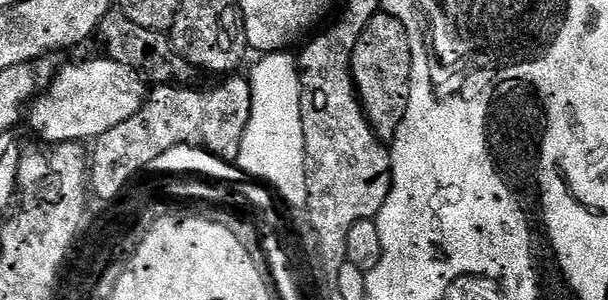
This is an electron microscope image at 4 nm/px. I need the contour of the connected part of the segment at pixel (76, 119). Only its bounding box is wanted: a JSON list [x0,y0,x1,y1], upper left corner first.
[28,56,148,144]

